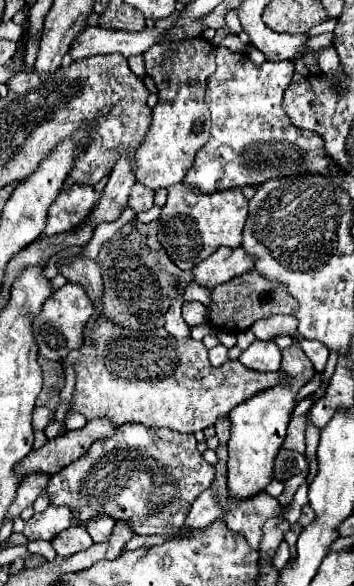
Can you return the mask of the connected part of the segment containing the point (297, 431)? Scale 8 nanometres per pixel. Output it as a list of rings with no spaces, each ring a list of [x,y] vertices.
[[[307,396],[303,398],[295,410],[293,410],[293,416],[291,416],[291,422],[289,422],[289,428],[287,428],[287,438],[283,442],[283,446],[287,450],[297,450],[297,452],[305,452],[305,424],[307,424],[307,412],[309,408],[313,406],[313,396]]]

